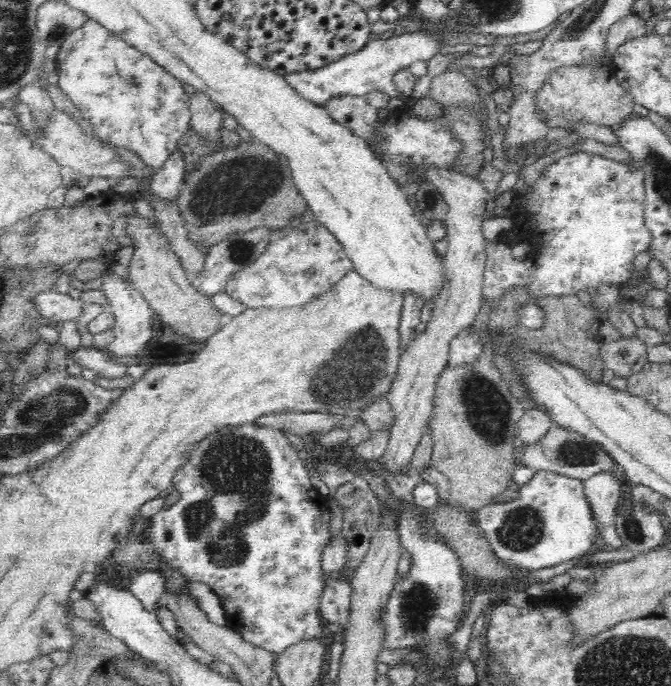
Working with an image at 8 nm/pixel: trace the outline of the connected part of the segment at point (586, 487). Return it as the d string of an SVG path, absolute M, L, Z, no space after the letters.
M607 472L583 481L583 493L590 507L597 535L606 546L624 547L622 539L616 532L614 514L620 498L621 482Z

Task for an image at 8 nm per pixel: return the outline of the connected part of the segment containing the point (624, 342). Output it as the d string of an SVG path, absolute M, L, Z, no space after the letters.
M620 338L602 342L599 355L604 368L615 372L616 377L627 377L640 372L647 363L647 346L638 338Z

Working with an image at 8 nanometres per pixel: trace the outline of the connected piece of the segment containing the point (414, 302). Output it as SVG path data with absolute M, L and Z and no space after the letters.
M406 291L404 306L401 314L399 326L400 335L400 352L402 355L408 350L408 344L412 344L418 336L416 336L416 326L421 322L421 312L425 305L426 297L414 291Z

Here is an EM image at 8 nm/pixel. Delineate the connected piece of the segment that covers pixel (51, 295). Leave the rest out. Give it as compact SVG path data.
M55 288L38 292L32 298L33 306L43 317L59 324L77 320L82 313L83 301L70 295L56 292Z

